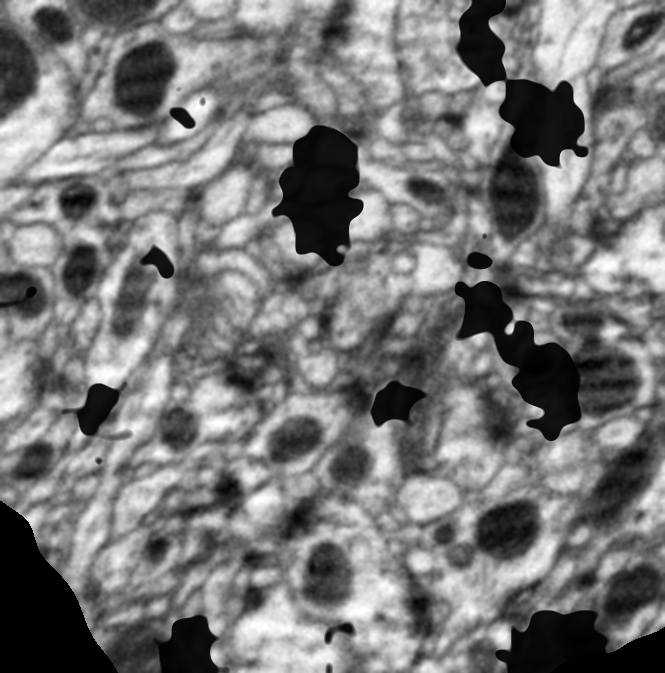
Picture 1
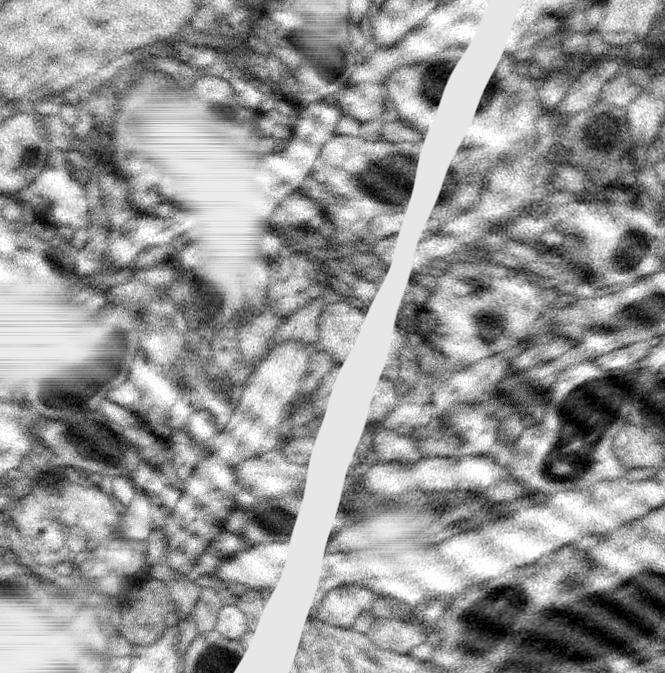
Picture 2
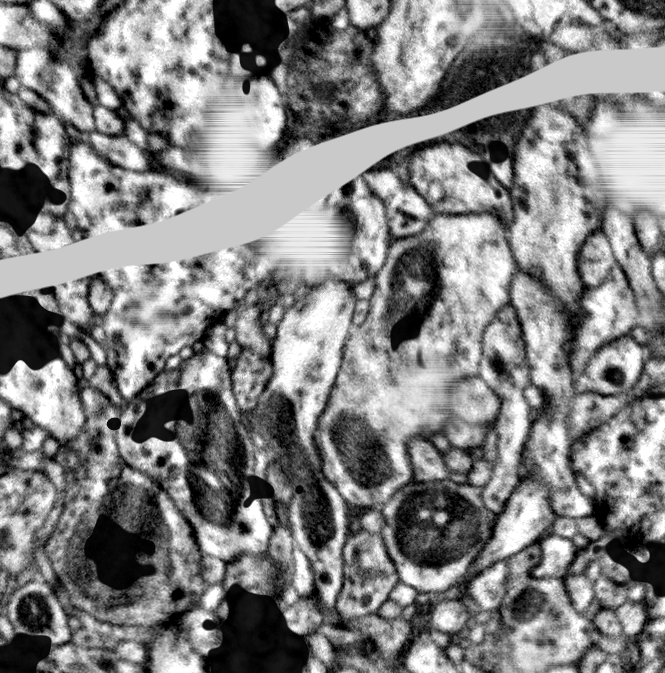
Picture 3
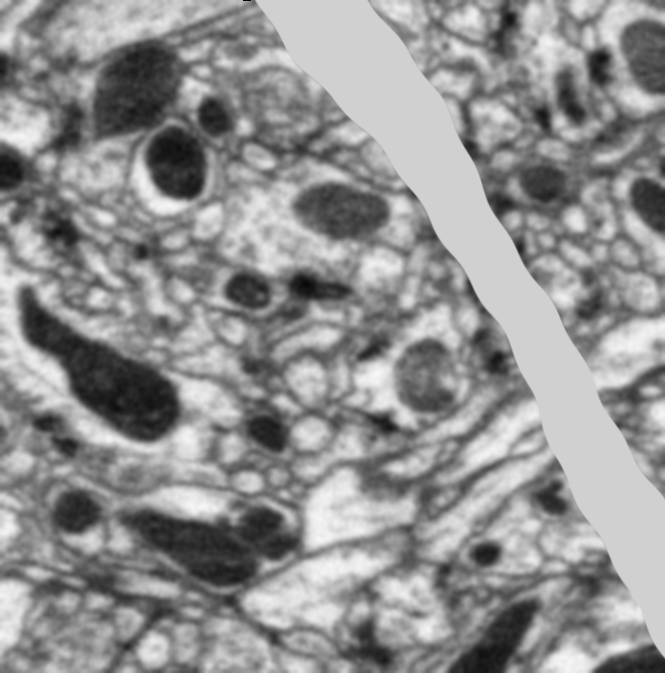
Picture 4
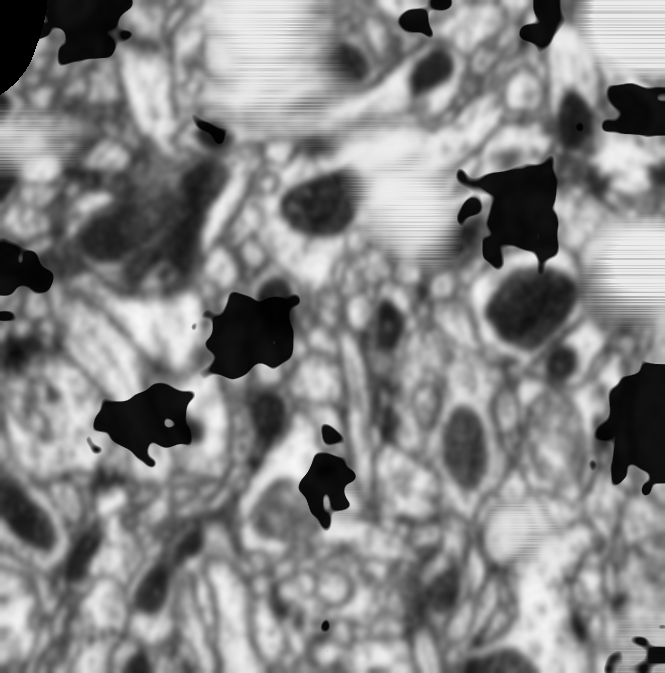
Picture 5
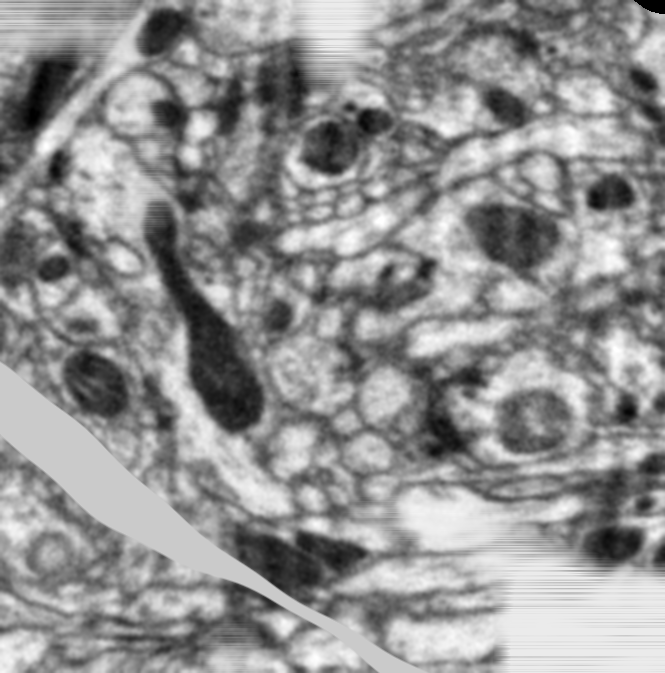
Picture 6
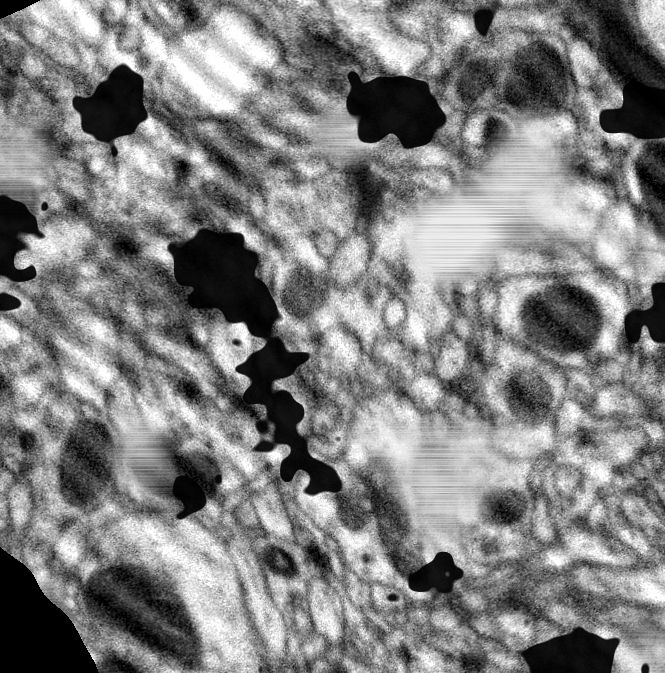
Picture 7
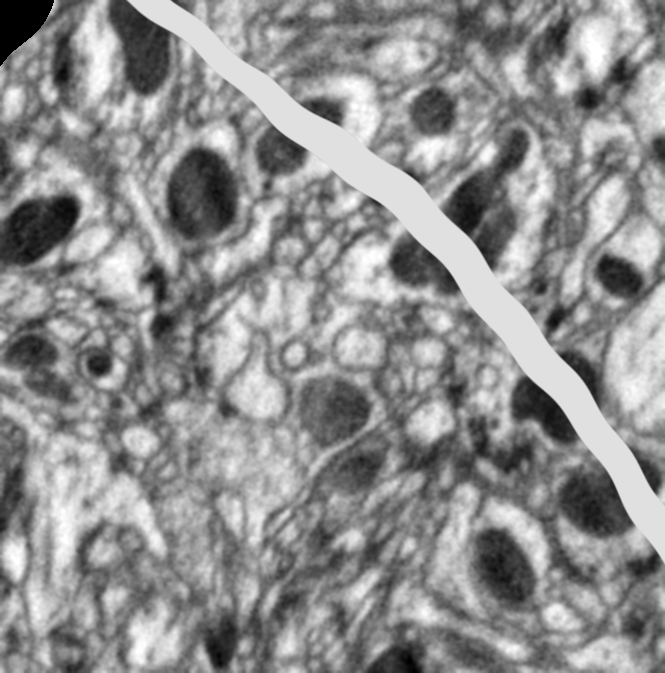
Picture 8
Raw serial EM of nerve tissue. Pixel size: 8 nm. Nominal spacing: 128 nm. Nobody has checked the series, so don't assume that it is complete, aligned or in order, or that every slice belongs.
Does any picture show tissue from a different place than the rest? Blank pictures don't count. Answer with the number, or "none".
3

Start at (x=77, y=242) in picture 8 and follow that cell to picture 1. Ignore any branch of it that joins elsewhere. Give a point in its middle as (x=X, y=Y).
(x=423, y=498)

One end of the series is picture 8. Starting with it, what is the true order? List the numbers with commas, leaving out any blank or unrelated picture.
8, 7, 1, 2, 6, 4, 5

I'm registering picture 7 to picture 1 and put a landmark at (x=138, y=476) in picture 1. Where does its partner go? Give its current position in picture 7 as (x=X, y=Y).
(x=553, y=539)

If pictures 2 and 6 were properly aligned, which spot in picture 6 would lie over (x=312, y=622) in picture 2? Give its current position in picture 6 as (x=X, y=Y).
(x=258, y=665)

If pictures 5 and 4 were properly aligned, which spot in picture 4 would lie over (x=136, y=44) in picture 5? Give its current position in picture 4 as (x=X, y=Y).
(x=0, y=610)

